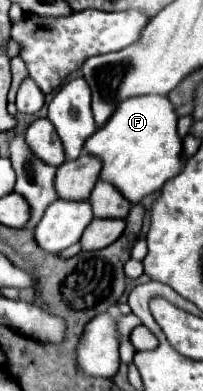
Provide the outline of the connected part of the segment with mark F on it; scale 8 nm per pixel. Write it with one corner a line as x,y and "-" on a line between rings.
133,96
123,100
113,116
105,122
105,126
101,126
87,142
85,142
85,152
93,154
97,158
101,158
103,162
103,170
101,170
101,180
109,180
113,182
123,194
125,198
129,198
129,202
137,204
141,198
157,192
163,188
163,184
171,178
175,178
183,168
185,168
185,156
183,156
183,140
177,134
177,112
173,108
173,104
169,102
167,96

